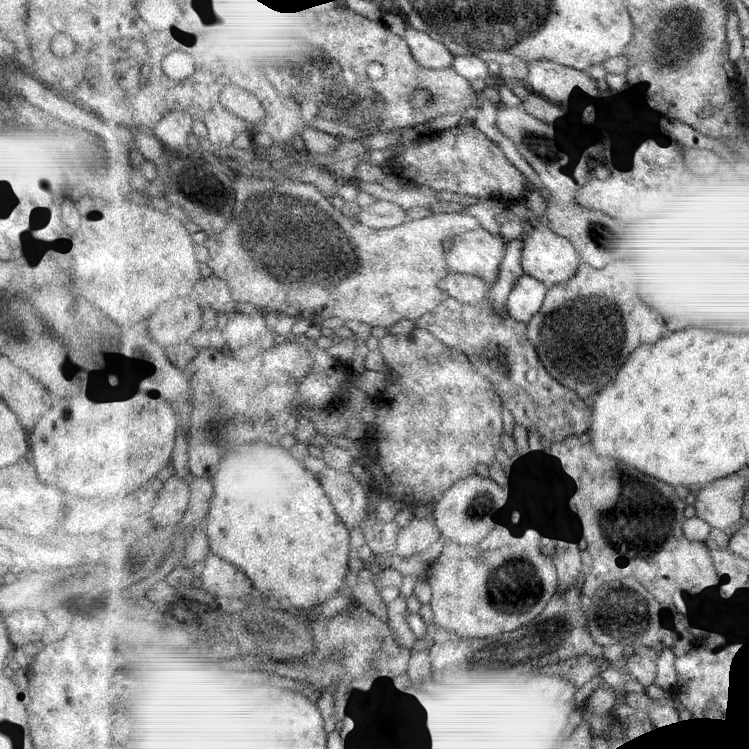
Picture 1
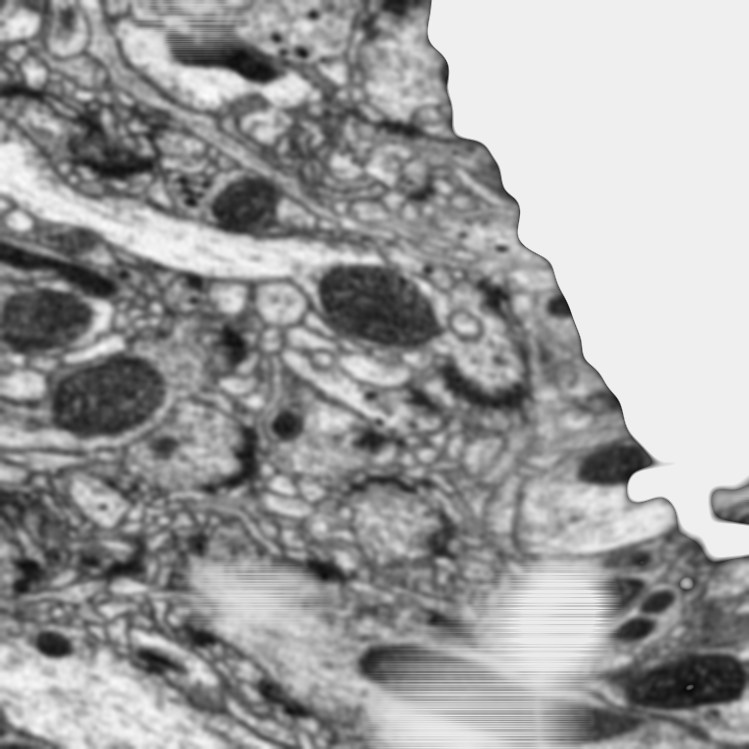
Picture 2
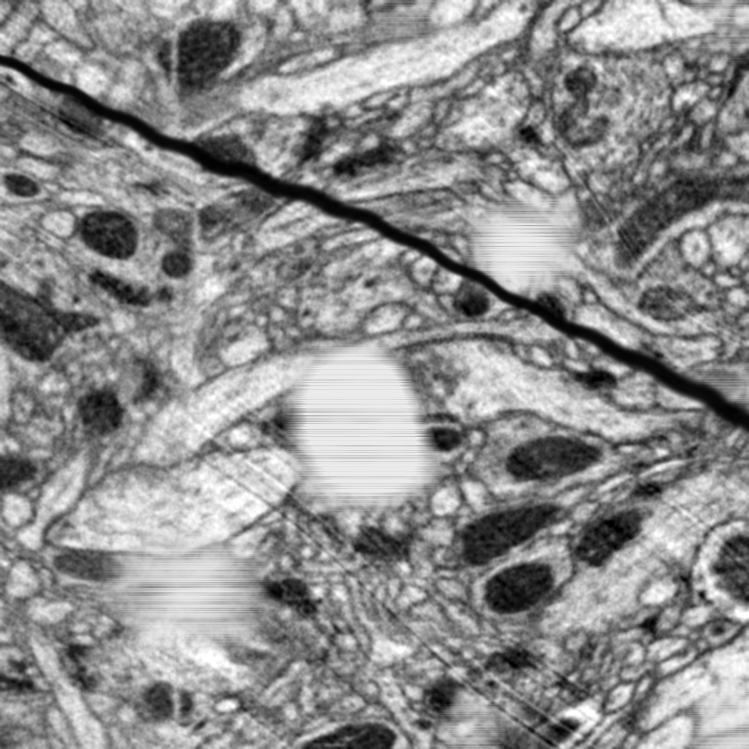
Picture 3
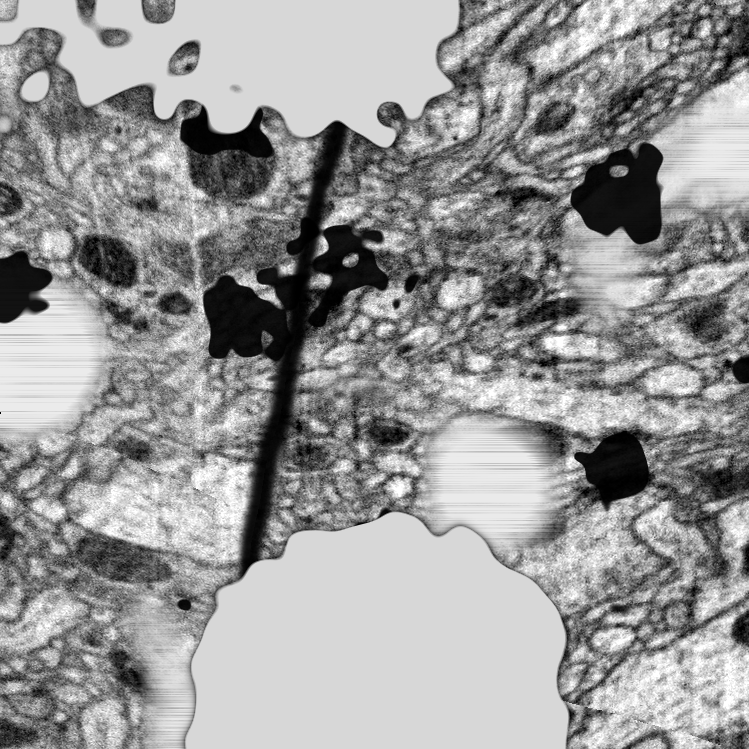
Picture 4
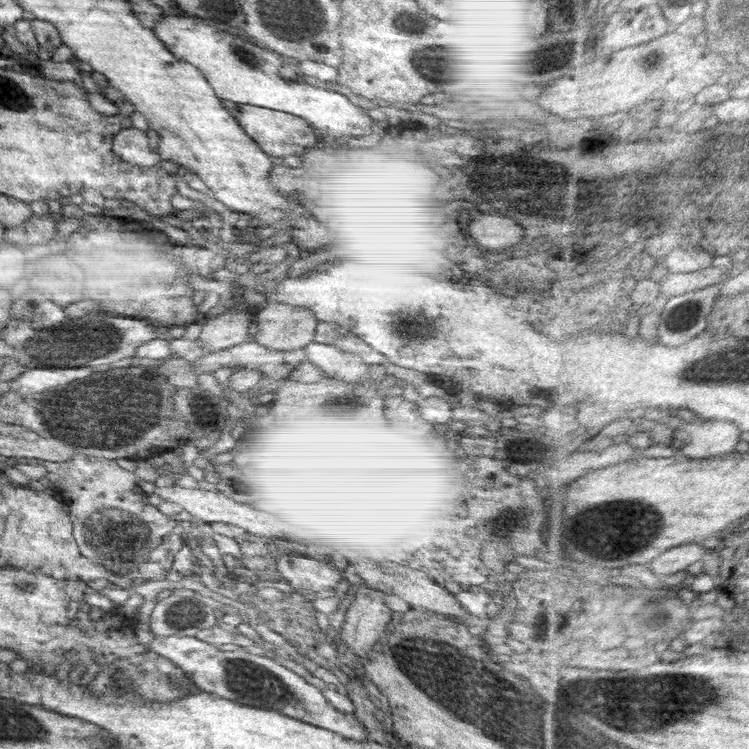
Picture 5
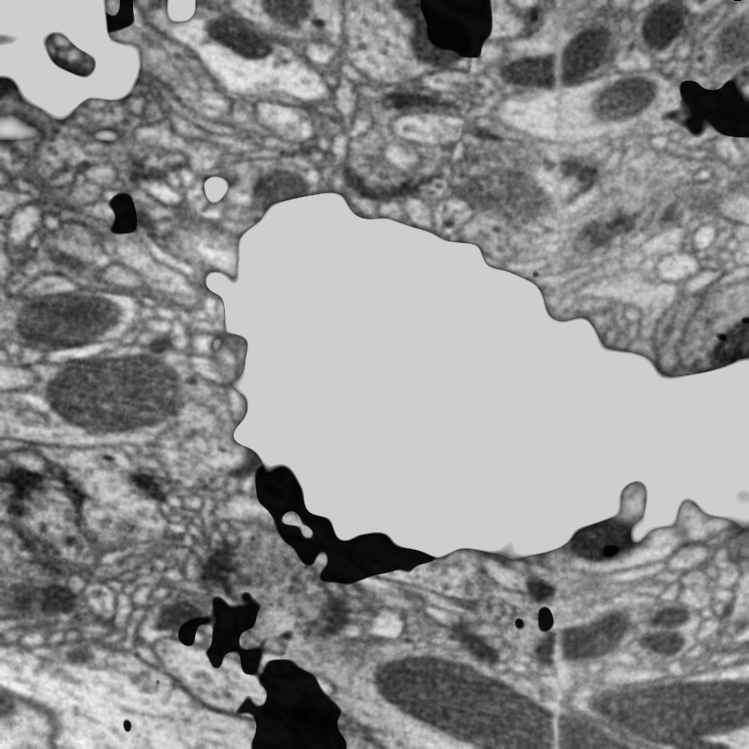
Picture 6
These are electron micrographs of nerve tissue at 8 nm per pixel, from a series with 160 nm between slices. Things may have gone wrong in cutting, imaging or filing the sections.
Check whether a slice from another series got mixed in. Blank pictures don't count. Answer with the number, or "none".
1

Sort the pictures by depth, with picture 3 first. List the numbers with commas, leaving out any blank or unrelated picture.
3, 4, 2, 6, 5

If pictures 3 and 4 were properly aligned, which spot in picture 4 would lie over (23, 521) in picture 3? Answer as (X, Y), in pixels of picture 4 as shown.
(51, 506)

